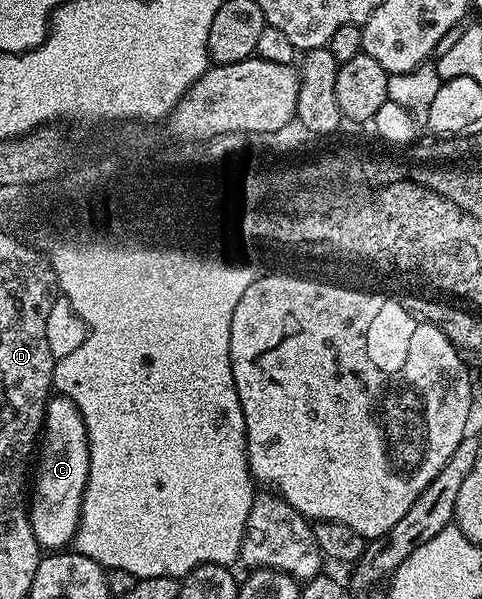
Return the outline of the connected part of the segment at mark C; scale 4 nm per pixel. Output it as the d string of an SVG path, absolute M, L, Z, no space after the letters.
M69 395L51 396L46 405L44 436L36 457L36 476L28 505L32 531L43 550L65 550L78 533L86 488L90 483L90 461L90 435L81 407Z

